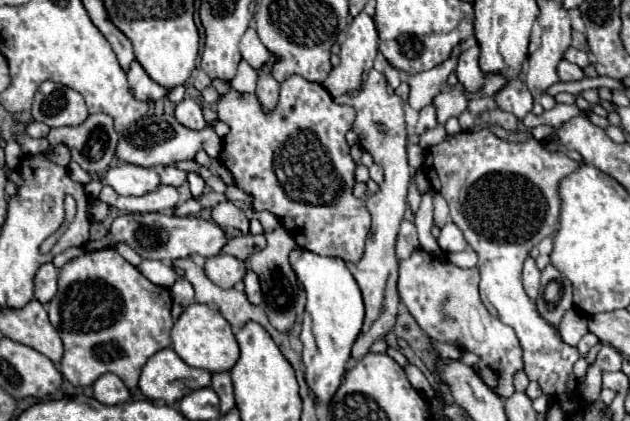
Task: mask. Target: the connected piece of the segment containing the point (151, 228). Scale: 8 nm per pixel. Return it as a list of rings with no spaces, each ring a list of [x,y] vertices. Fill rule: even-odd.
[[[128,213],[128,215],[116,217],[110,233],[102,241],[90,241],[86,249],[96,251],[114,243],[130,245],[142,259],[174,261],[180,257],[188,257],[192,253],[200,253],[204,257],[220,255],[228,239],[216,223],[204,221],[200,217],[176,217],[170,213]]]

